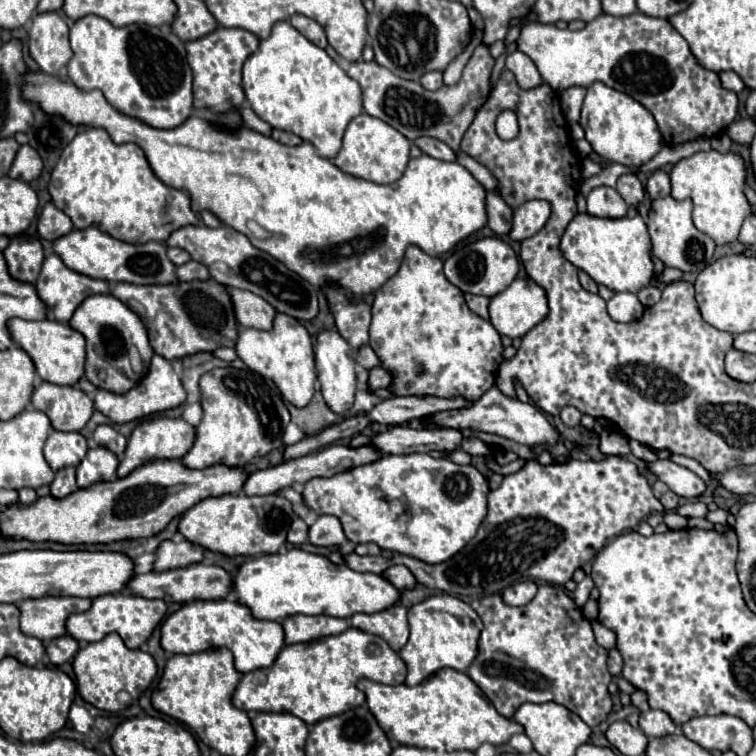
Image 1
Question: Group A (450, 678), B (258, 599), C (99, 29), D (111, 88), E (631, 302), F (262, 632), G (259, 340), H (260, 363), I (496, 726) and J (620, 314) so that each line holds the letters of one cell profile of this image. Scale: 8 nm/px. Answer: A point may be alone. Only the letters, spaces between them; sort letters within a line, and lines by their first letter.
A I
B
C D
E J
F
G H

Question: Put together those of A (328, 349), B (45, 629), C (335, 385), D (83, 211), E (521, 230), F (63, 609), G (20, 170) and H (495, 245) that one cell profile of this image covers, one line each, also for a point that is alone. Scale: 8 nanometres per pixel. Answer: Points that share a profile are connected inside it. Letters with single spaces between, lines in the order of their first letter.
A C
B F
D
E
G
H

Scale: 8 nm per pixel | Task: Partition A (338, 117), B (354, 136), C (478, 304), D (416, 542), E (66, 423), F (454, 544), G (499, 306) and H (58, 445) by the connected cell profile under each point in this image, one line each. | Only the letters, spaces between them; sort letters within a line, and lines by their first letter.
A
B
C
D F
E
G
H

